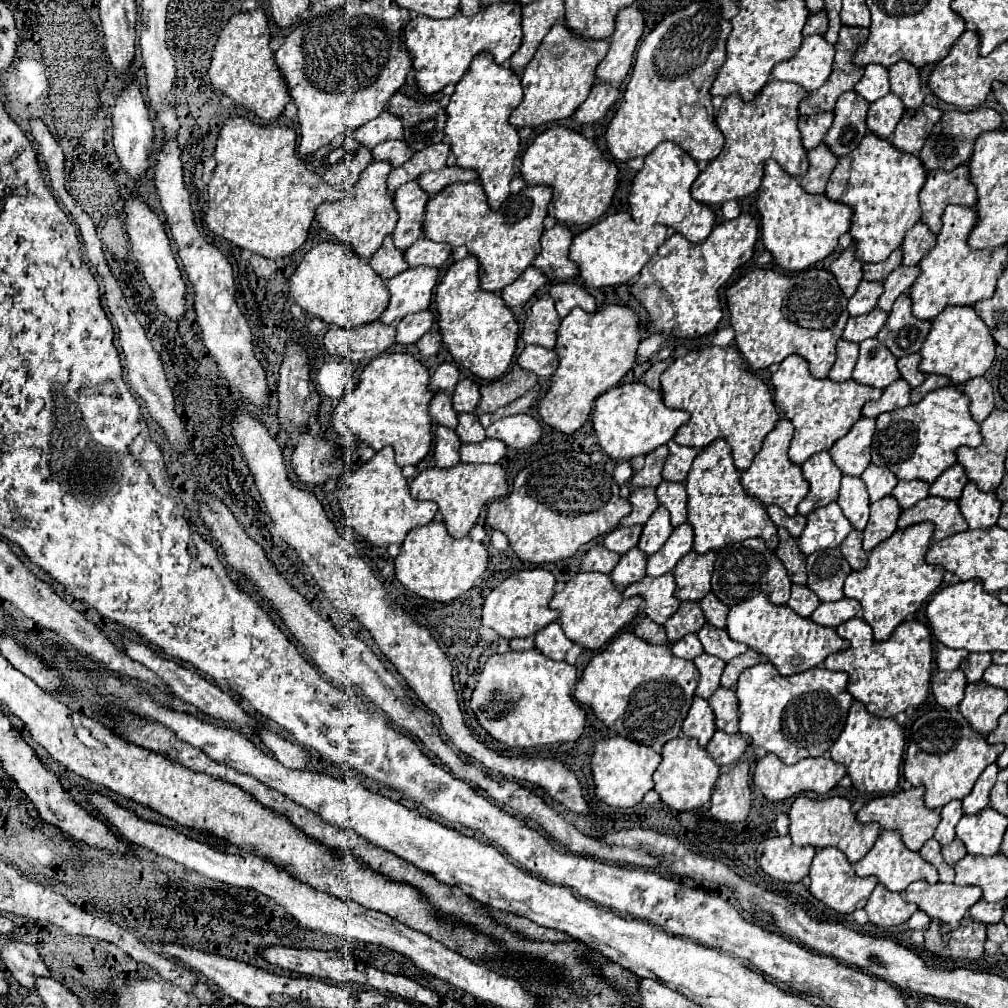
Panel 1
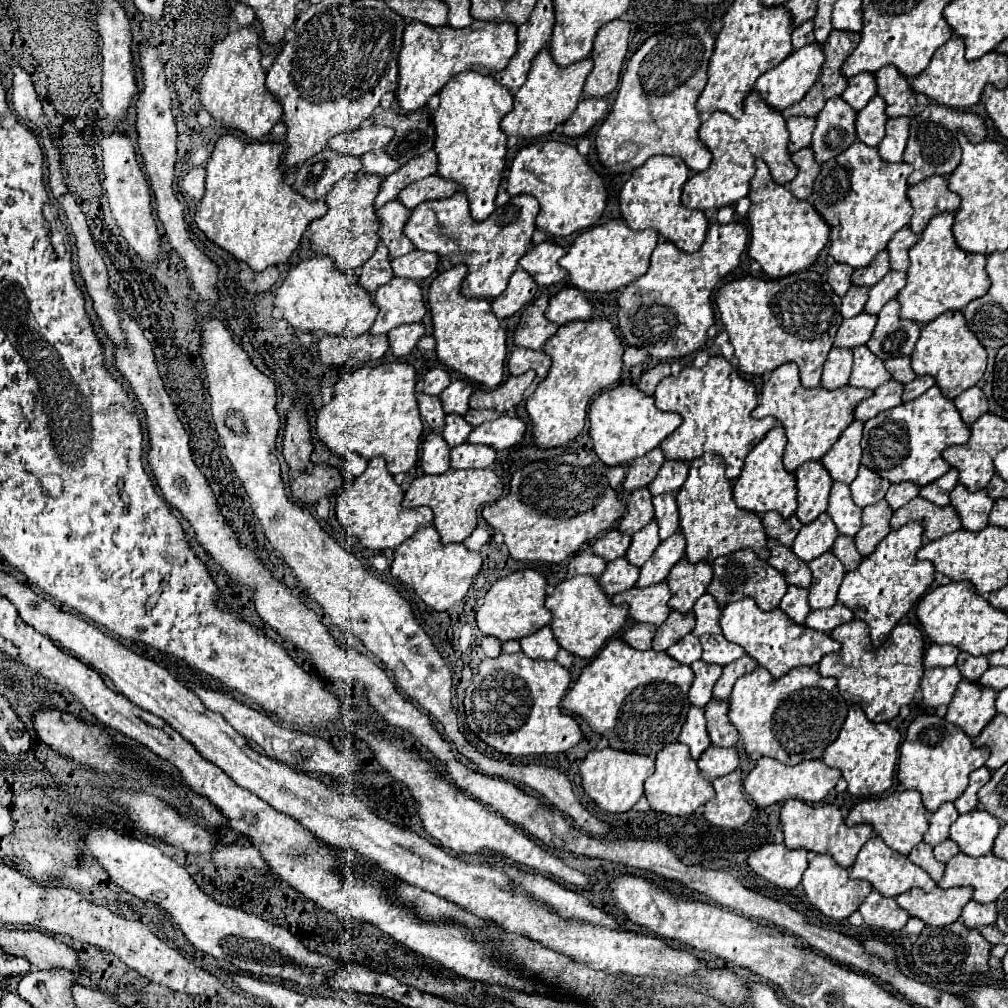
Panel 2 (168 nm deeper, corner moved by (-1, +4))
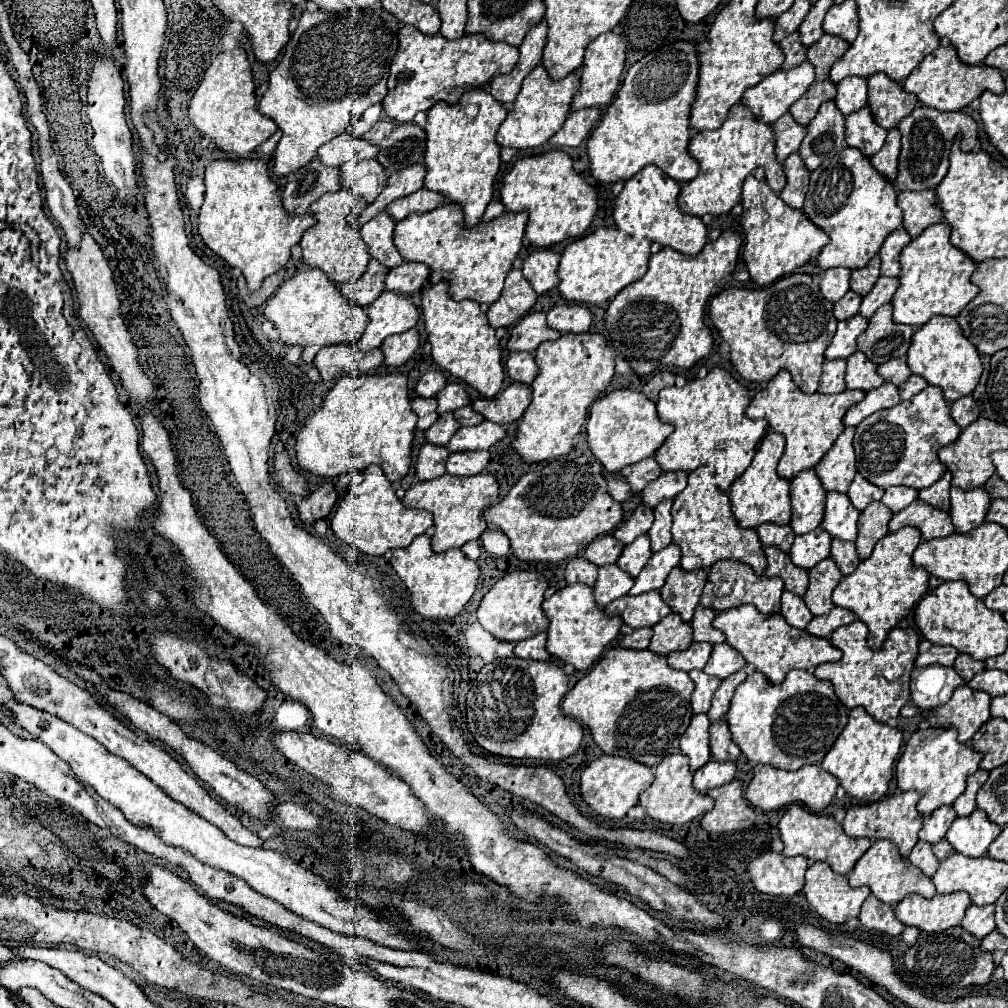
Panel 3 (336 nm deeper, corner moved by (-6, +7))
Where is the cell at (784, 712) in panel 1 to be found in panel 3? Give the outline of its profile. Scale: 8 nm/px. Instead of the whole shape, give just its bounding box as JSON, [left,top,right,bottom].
[725,670,849,770]

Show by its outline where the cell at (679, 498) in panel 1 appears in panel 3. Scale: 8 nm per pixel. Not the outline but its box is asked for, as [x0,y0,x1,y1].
[647,500,671,552]

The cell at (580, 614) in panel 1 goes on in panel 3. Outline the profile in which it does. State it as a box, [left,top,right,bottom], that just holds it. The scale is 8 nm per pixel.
[543,584,623,670]

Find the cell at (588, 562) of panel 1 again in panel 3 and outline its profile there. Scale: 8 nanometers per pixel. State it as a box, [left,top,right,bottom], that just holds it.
[565,558,597,586]

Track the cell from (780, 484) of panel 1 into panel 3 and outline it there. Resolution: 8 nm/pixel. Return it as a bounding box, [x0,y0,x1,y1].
[729,432,791,528]

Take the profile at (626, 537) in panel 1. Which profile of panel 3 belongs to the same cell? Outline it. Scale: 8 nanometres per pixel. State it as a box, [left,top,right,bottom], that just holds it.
[585,534,623,566]

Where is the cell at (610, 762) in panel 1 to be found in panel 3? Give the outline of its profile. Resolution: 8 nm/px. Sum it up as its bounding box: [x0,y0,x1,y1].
[581,754,653,820]

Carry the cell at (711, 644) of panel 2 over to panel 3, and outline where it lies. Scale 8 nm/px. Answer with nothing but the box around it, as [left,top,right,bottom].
[703,642,745,680]

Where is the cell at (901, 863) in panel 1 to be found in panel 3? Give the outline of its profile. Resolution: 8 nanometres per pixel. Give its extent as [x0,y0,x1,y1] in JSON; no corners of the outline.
[847,840,935,906]

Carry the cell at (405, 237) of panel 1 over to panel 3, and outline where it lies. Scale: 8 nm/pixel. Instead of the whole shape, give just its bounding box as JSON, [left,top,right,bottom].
[359,212,403,268]

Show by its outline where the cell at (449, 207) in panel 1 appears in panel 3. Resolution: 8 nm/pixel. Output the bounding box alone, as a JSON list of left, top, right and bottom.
[393,204,525,306]

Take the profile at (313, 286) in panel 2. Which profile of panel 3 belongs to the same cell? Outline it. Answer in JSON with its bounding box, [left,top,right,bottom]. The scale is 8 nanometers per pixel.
[265,268,367,346]

